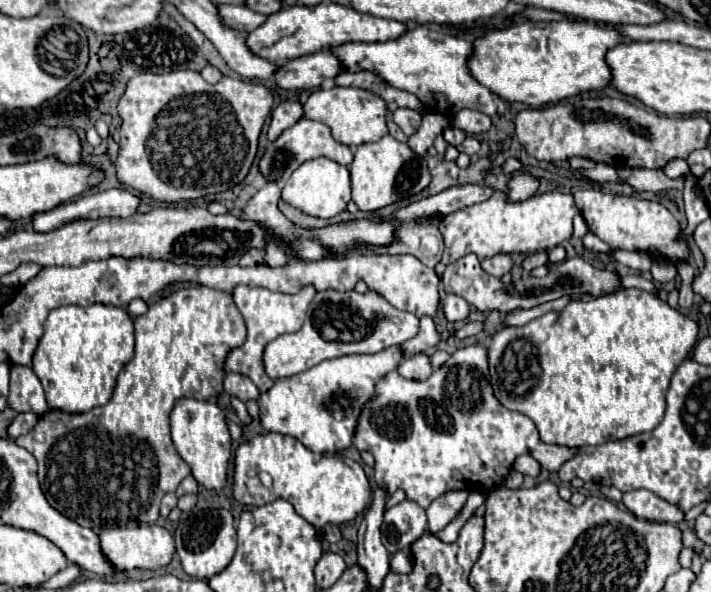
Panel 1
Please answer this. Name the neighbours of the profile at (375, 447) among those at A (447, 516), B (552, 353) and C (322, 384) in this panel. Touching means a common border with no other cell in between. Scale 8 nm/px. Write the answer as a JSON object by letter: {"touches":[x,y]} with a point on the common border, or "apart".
{"A":{"touches":[444,493]},"B":{"touches":[519,411]},"C":{"touches":[366,403]}}

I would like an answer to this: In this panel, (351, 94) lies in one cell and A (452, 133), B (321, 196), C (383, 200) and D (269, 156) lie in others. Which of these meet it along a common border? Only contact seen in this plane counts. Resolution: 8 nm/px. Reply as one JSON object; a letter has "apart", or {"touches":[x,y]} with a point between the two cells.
{"A":"apart","B":"apart","C":{"touches":[371,141]},"D":{"touches":[330,130]}}

